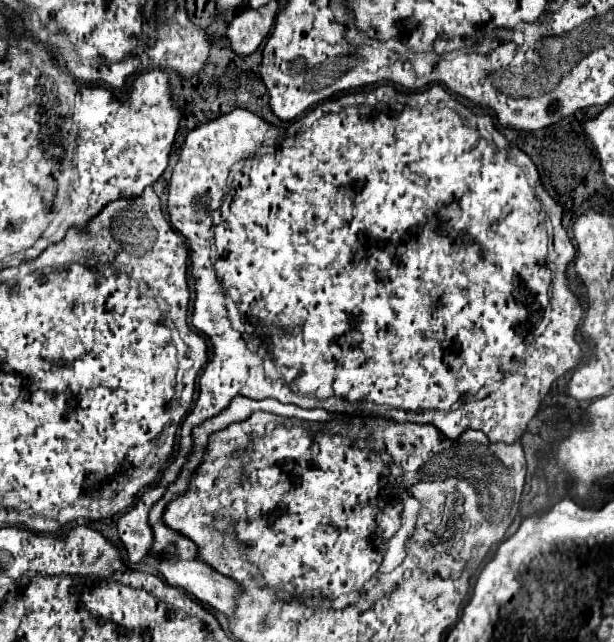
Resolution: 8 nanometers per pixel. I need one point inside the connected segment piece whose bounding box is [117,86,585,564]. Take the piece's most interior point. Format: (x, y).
(324, 256)

